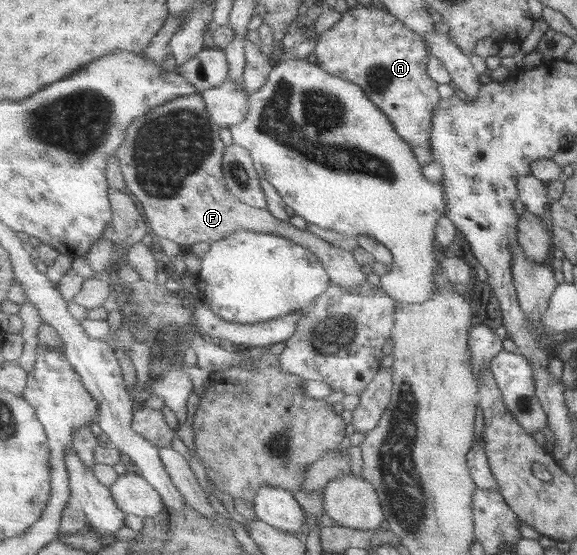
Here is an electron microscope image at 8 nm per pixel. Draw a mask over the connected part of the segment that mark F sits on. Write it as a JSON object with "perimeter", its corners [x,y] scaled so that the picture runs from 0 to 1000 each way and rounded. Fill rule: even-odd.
{"perimeter":[[[348,166],[310,175],[270,193],[255,209],[243,209],[224,229],[218,254],[201,277],[208,285],[222,342],[237,357],[269,427],[293,429],[329,450],[331,443],[345,436],[366,440],[388,432],[416,414],[482,422],[501,427],[548,454],[562,470],[563,483],[568,483],[568,492],[579,508],[594,512],[598,519],[622,519],[634,512],[638,494],[626,486],[627,476],[617,467],[617,458],[608,447],[589,434],[568,436],[553,429],[549,422],[537,418],[536,411],[522,414],[501,396],[480,393],[466,377],[428,368],[397,339],[388,314],[388,285],[395,265],[386,256],[385,238],[385,227],[366,209]]]}

